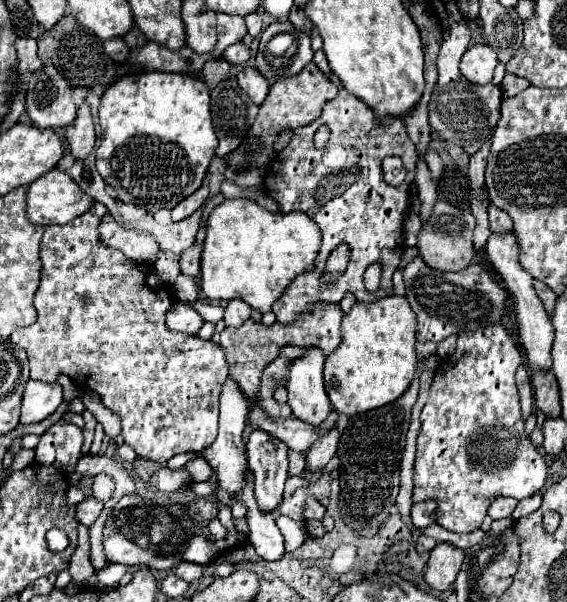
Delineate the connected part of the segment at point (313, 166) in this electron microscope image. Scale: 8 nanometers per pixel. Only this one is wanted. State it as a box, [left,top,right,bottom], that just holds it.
[264,87,416,325]

